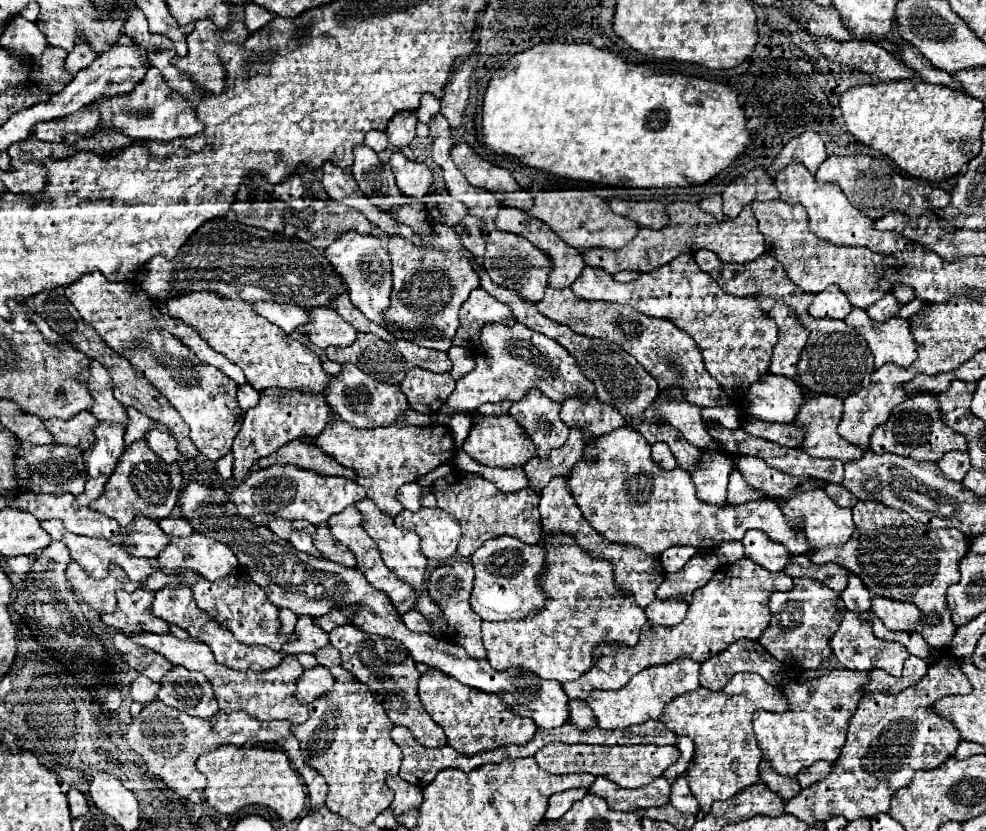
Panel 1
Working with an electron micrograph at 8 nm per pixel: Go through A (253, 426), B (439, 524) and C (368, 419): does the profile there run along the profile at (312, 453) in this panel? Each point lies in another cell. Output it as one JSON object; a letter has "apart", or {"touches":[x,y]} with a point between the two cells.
{"A":{"touches":[277,450]},"B":"apart","C":"apart"}

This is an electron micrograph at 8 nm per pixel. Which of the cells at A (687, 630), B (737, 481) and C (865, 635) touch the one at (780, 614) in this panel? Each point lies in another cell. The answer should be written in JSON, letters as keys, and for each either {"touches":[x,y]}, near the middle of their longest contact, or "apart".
{"A":{"touches":[768,605]},"B":"apart","C":{"touches":[834,633]}}

